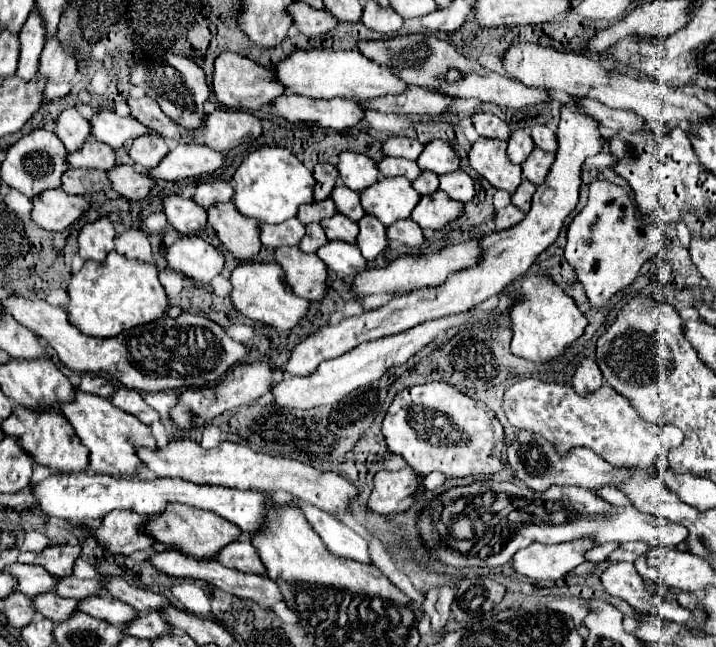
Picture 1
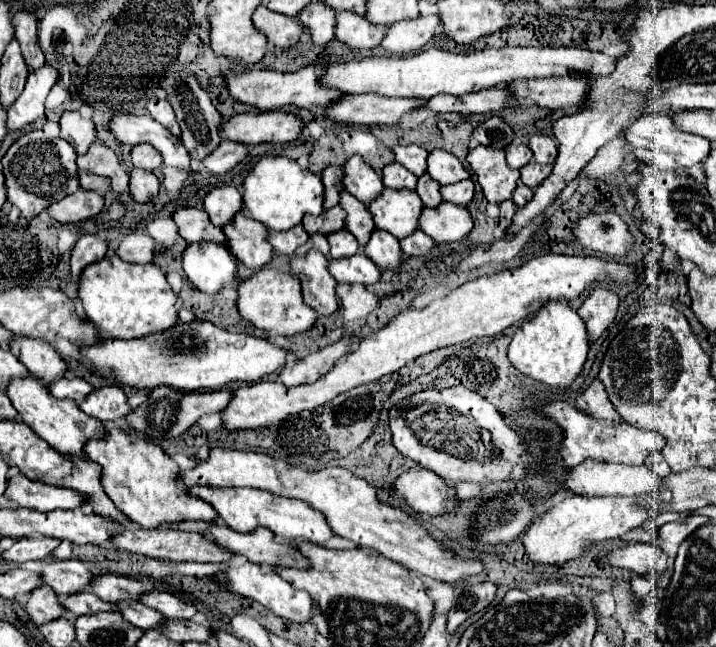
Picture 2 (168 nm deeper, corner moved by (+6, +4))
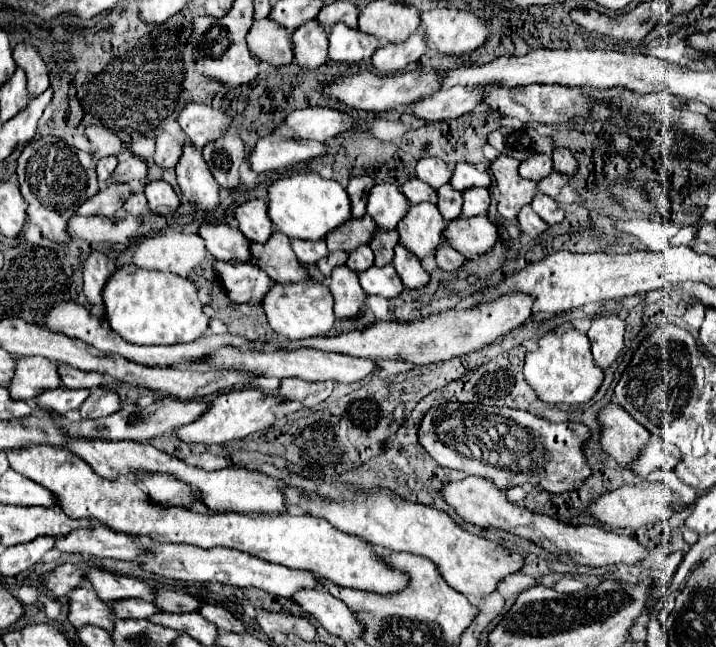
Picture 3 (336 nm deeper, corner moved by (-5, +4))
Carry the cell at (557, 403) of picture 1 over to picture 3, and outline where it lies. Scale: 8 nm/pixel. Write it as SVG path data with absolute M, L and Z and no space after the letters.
M651 437L651 443L643 447L643 455L635 461L633 473L645 479L651 471L673 471L675 465L681 461L681 453L673 443L665 443L659 437Z

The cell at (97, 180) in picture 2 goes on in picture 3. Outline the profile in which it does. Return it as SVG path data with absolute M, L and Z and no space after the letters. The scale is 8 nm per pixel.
M135 155L129 159L121 161L113 173L113 181L119 183L131 183L131 181L141 181L147 177L147 163Z

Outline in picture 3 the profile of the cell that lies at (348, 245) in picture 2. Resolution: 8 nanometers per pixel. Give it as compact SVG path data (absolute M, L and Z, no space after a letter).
M359 247L359 251L353 251L349 255L349 261L347 261L347 267L361 273L361 271L367 271L369 267L373 267L373 251L369 247Z

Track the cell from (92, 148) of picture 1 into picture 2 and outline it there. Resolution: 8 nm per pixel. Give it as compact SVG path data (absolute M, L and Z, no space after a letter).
M92 143L92 147L76 159L78 167L90 173L98 173L102 177L108 177L112 181L112 191L114 193L124 193L128 187L128 173L120 167L116 153L102 145L102 143Z

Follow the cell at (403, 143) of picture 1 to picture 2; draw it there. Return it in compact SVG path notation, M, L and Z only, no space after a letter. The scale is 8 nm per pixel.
M396 145L392 147L394 155L396 155L396 161L402 163L406 169L410 169L414 175L424 175L426 171L426 157L428 157L428 151L418 147L418 145Z

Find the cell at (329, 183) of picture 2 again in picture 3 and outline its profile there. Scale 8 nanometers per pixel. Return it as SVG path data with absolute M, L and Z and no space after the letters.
M369 175L363 177L353 177L347 185L347 193L351 195L351 205L353 205L353 215L357 219L365 217L365 207L367 207L367 195L371 191L371 187L375 185L375 179Z

